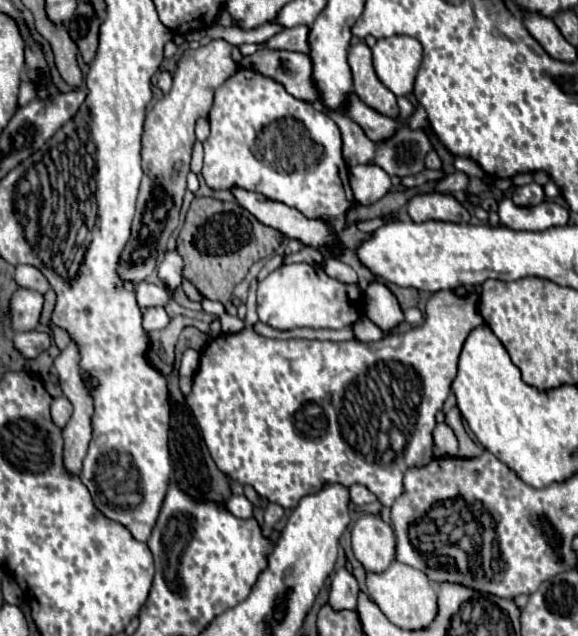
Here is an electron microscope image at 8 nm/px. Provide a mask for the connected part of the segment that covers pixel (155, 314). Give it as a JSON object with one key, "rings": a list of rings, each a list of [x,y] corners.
{"rings":[[[150,307],[144,311],[144,331],[164,329],[168,325],[170,317],[166,315],[164,307]]]}

